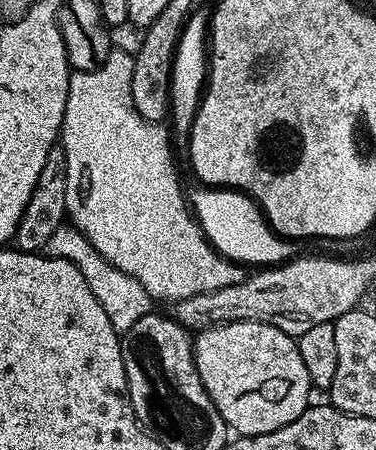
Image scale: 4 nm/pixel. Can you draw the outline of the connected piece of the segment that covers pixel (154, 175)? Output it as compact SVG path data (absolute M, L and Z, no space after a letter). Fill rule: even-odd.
M114 48L111 49L108 60L104 60L104 64L100 64L100 68L95 70L74 70L70 75L68 104L64 108L64 120L62 121L62 133L60 135L60 145L66 154L67 160L66 213L75 223L83 224L82 222L86 222L86 226L83 225L81 227L81 232L85 238L106 260L116 264L116 268L120 268L122 272L128 272L128 276L132 276L134 280L140 280L140 284L144 284L144 288L149 292L151 299L158 301L159 298L162 302L173 304L193 294L202 294L205 290L219 290L220 288L228 288L228 284L240 284L240 280L248 277L247 267L225 258L224 255L219 254L210 245L210 239L207 238L202 227L198 225L198 219L188 205L184 186L178 183L178 170L174 167L174 154L170 151L170 142L172 143L171 131L167 127L165 130L165 125L144 120L144 116L140 116L140 112L136 112L136 104L132 104L133 67L134 54L131 51Z

